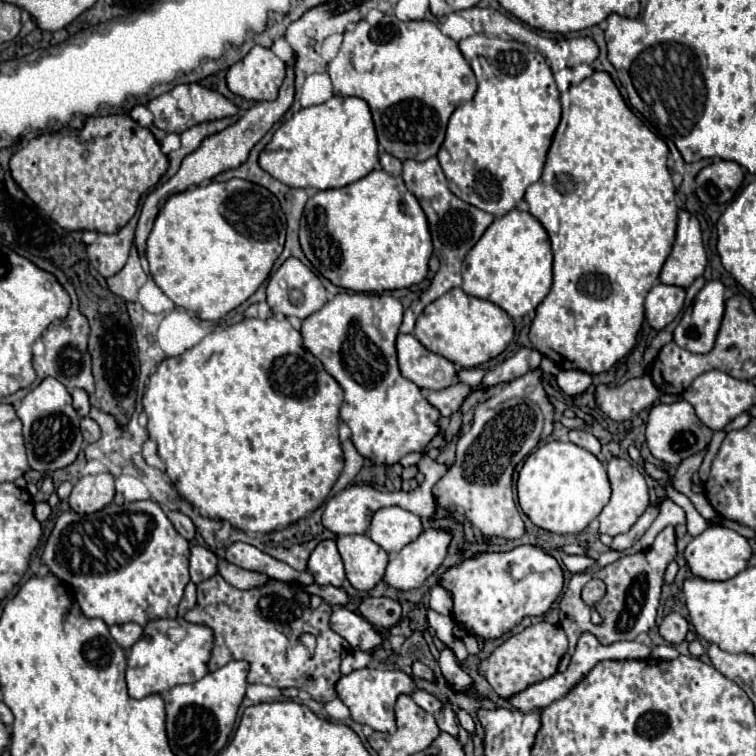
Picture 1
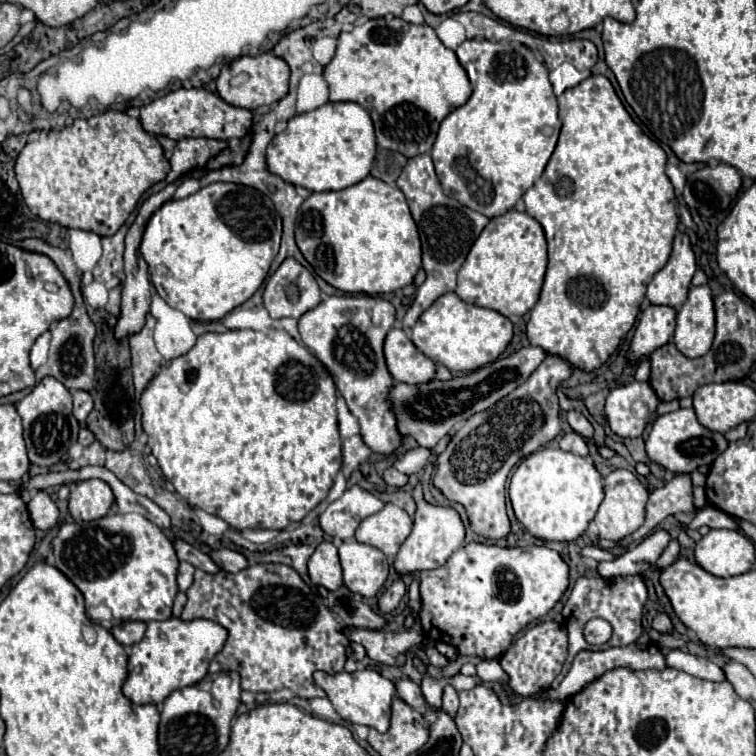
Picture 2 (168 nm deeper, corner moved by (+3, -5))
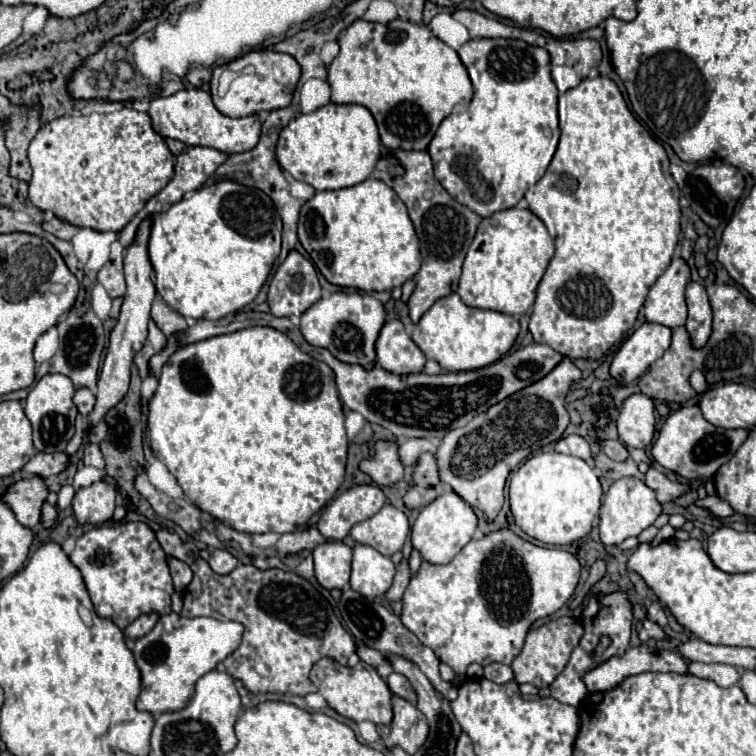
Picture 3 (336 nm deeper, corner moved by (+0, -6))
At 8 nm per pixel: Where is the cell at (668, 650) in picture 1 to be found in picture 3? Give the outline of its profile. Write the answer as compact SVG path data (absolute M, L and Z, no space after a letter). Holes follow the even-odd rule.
M688 663L688 673L702 679L712 679L720 687L732 687L740 679L736 667L720 665L720 663Z

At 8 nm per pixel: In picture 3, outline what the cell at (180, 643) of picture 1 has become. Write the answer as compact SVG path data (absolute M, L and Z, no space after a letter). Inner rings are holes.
M178 613L162 615L148 635L136 639L132 649L142 673L142 693L136 701L136 709L152 715L184 709L194 695L196 681L236 651L242 643L242 633L244 625L238 621L218 621L214 617L188 619Z

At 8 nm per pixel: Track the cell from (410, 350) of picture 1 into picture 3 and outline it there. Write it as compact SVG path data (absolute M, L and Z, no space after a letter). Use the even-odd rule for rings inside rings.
M394 319L384 323L376 339L376 363L396 375L408 375L408 371L422 371L426 357L404 331L402 321Z

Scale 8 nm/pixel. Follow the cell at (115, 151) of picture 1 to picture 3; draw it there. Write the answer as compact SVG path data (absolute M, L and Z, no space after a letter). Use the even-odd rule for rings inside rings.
M122 107L112 113L68 115L46 123L30 141L28 159L32 165L32 179L28 183L28 199L42 211L52 211L76 227L90 227L96 231L120 231L128 221L158 195L174 175L174 155L164 137L152 129L148 113Z

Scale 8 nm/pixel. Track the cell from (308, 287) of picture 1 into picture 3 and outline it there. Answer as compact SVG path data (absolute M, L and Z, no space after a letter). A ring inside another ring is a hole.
M292 251L270 281L270 313L276 317L288 317L299 327L302 313L318 299L320 283L314 265L298 251Z

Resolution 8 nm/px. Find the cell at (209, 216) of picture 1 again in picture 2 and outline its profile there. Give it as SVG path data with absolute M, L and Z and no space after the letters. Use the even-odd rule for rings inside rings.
M215 182L183 200L165 202L151 216L139 250L149 264L149 276L157 294L171 308L183 312L191 320L215 322L257 292L267 278L273 258L279 252L279 240L281 218L265 194L241 184Z

